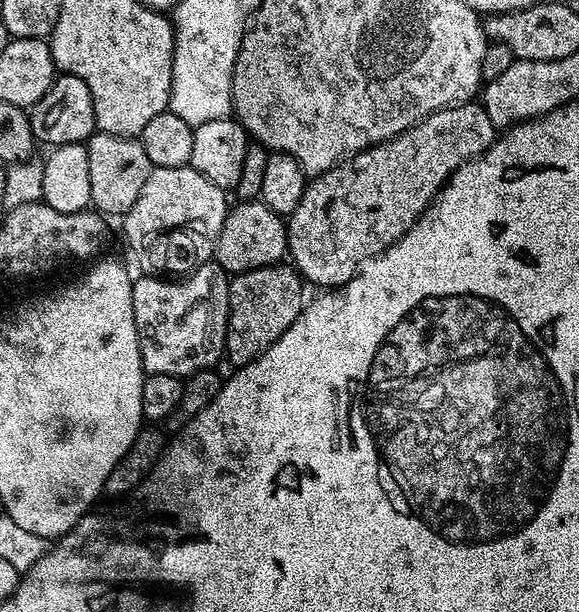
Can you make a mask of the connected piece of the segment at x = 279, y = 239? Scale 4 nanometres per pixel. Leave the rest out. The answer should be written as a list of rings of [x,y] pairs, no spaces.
[[[241,201],[230,206],[229,215],[223,221],[223,229],[217,238],[215,261],[224,271],[242,275],[245,271],[282,262],[289,245],[287,223],[260,201]]]

